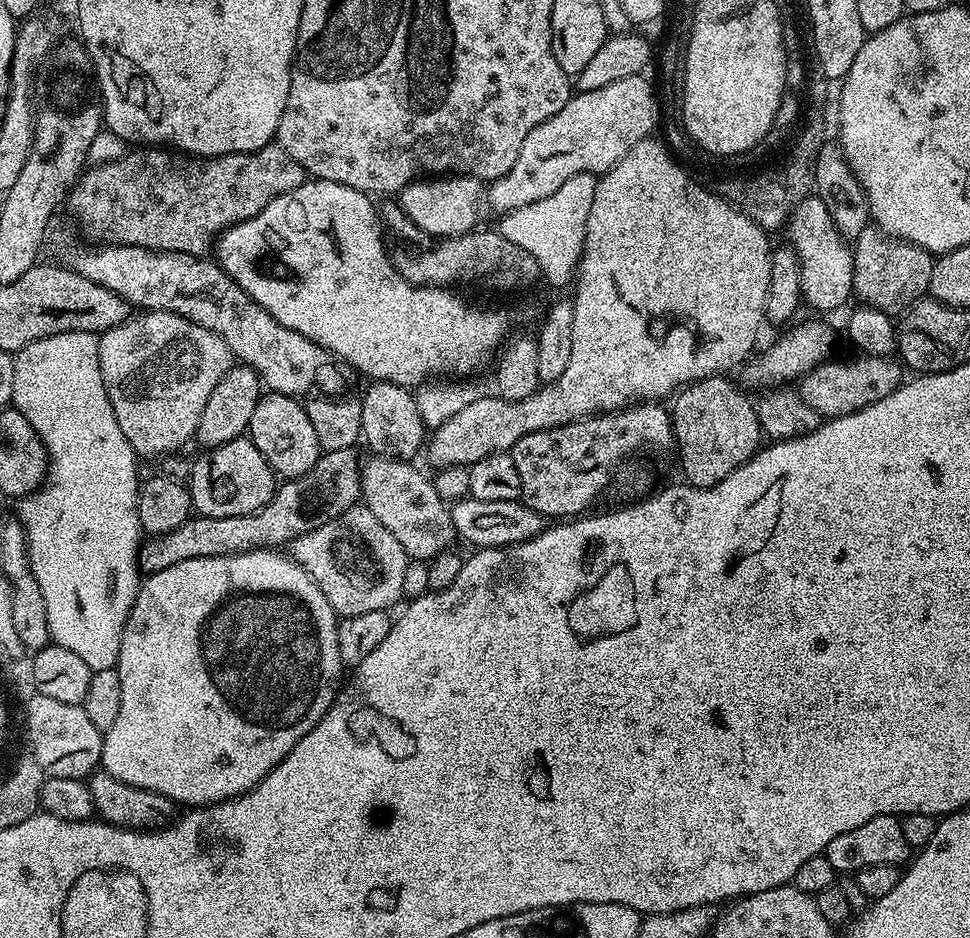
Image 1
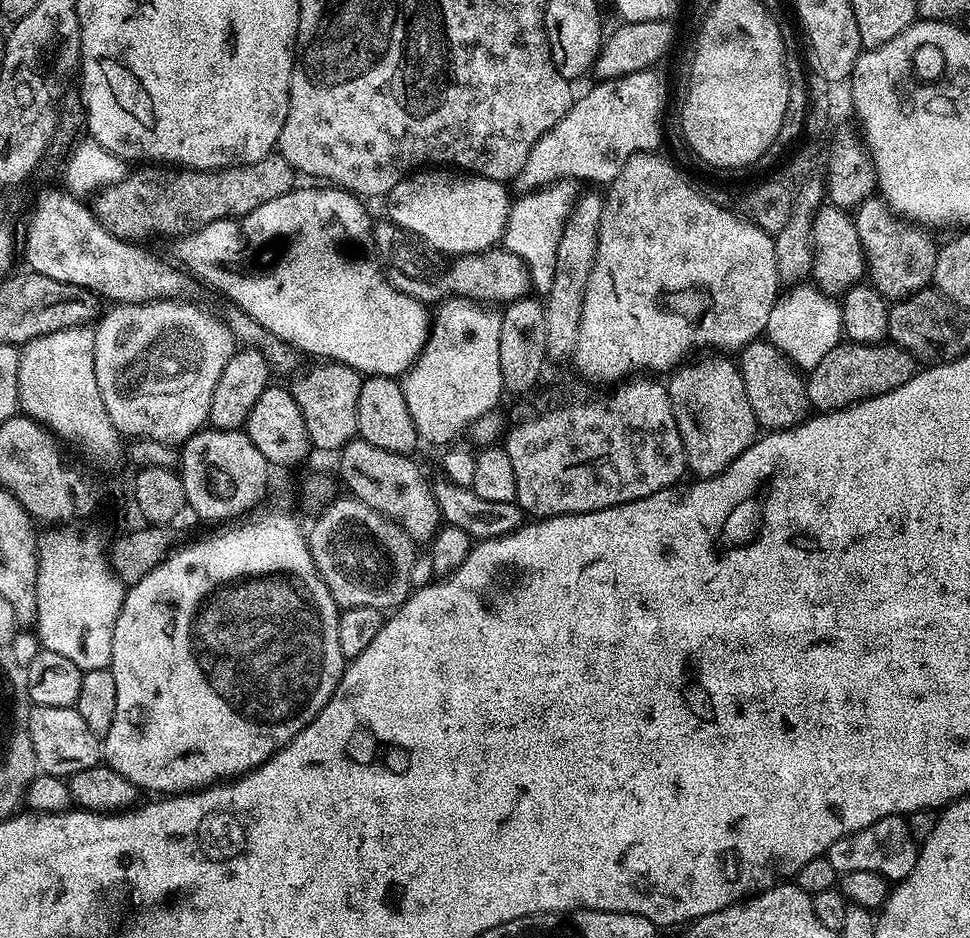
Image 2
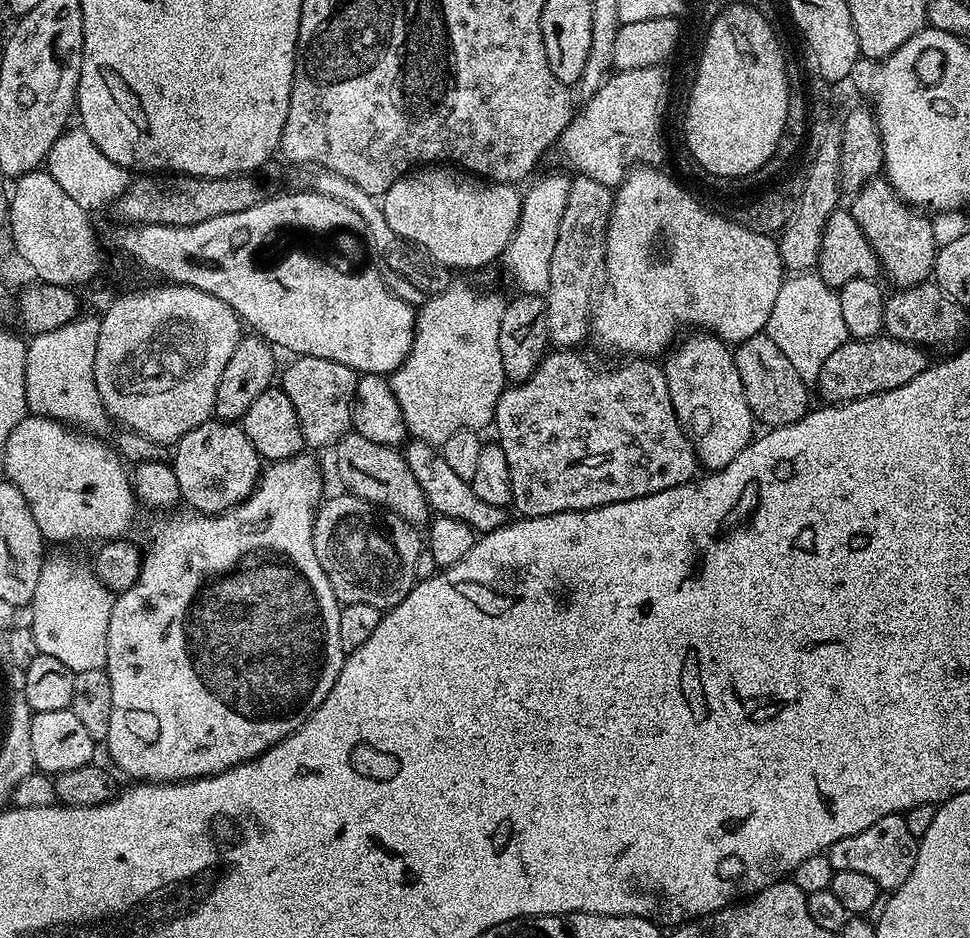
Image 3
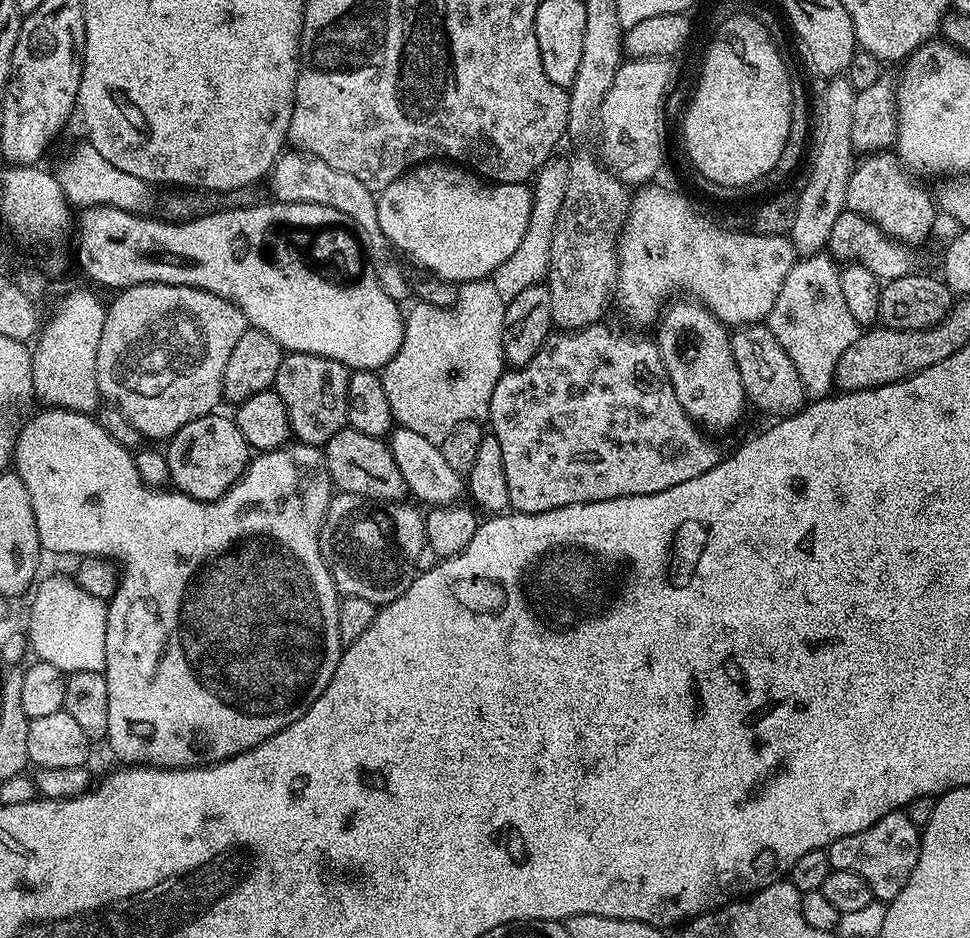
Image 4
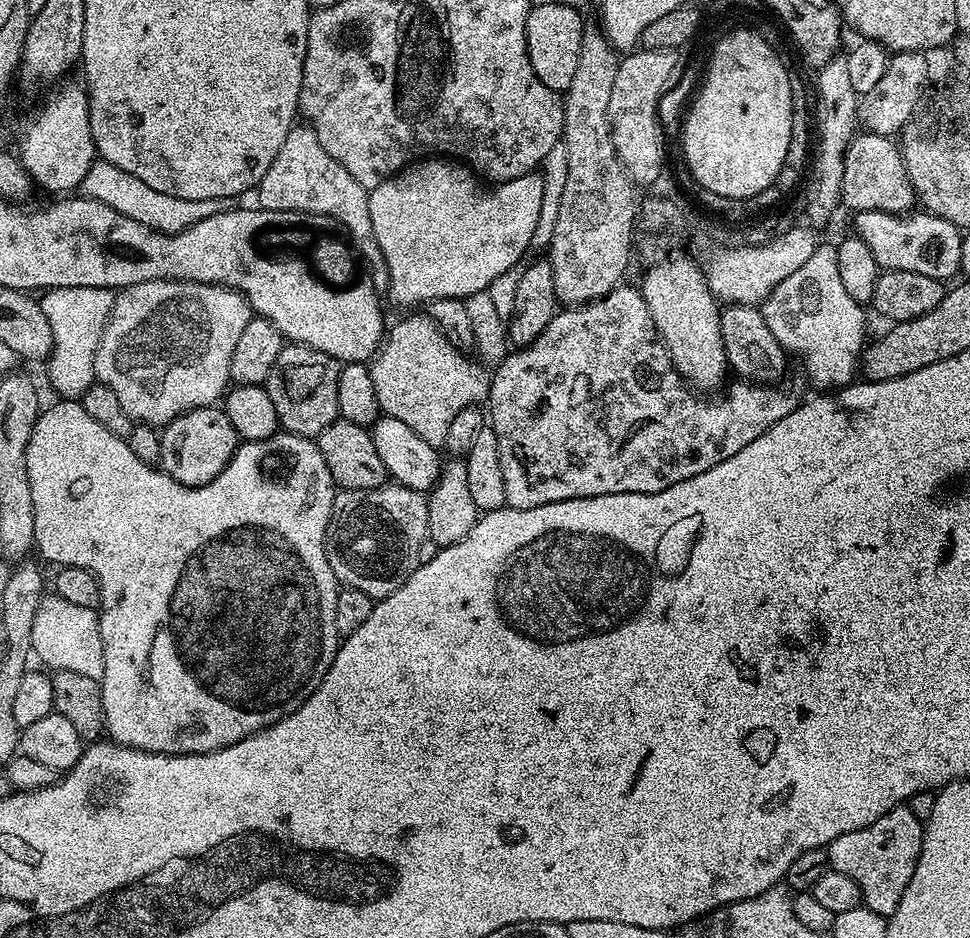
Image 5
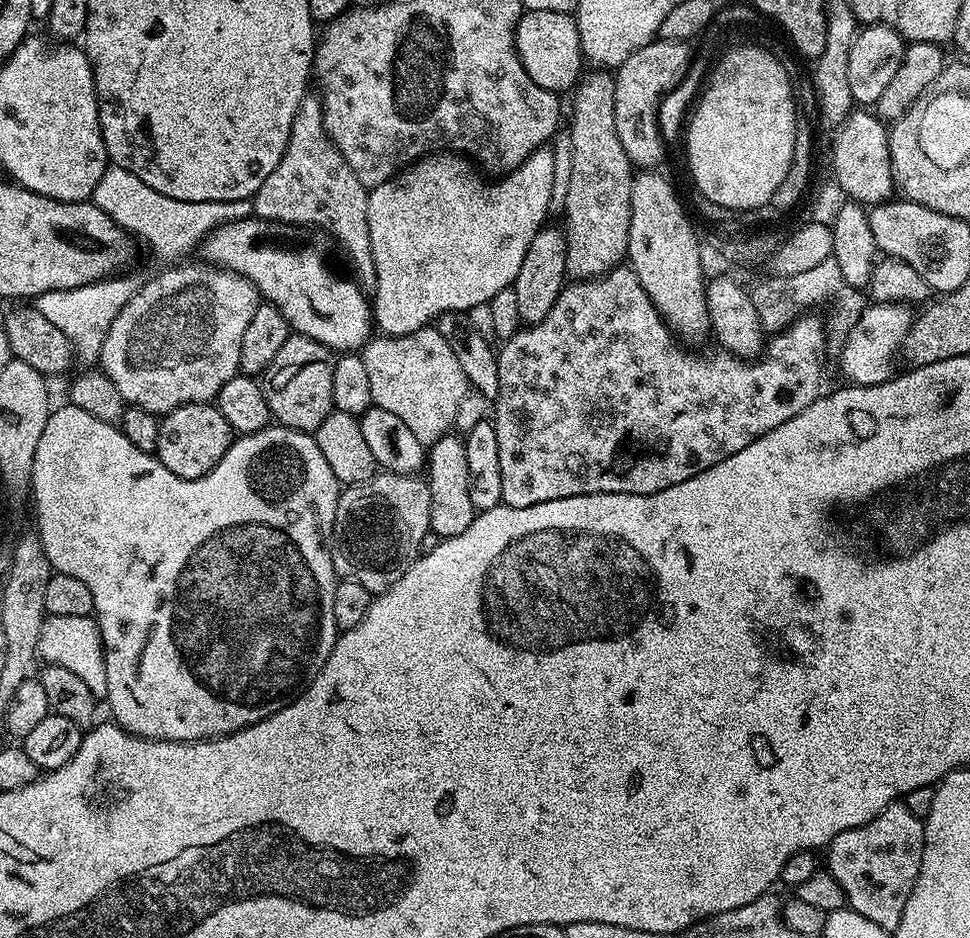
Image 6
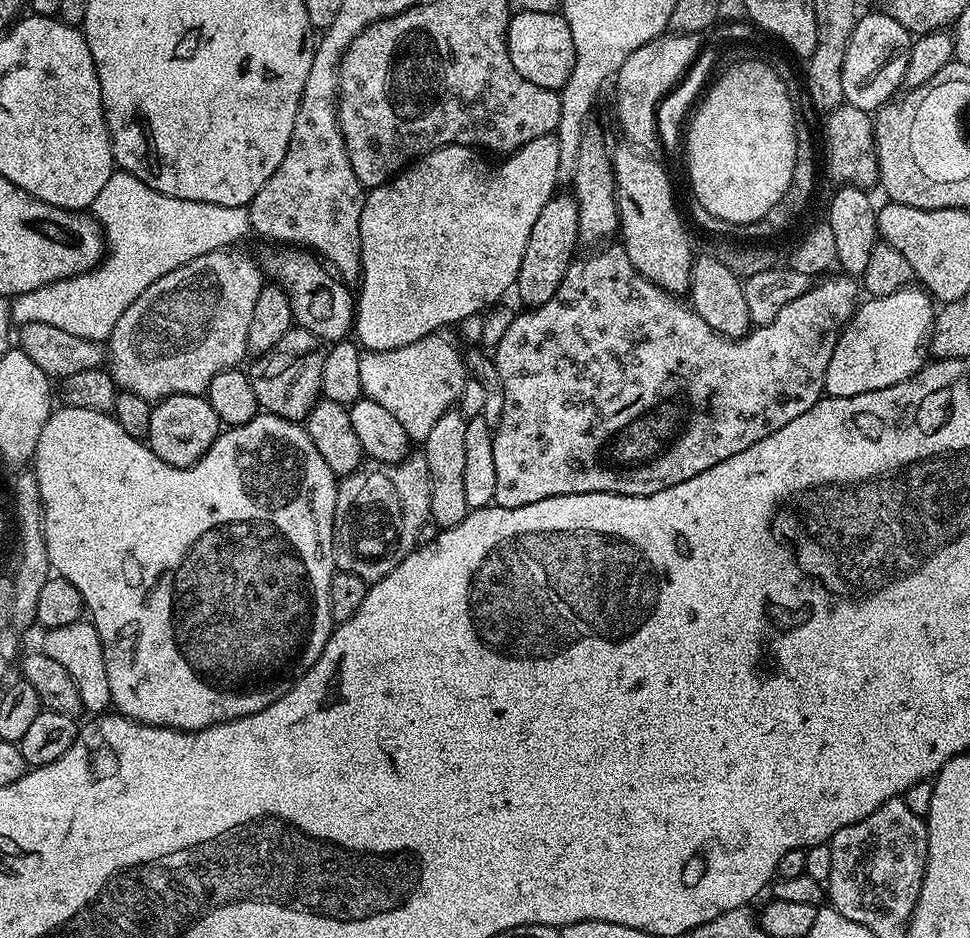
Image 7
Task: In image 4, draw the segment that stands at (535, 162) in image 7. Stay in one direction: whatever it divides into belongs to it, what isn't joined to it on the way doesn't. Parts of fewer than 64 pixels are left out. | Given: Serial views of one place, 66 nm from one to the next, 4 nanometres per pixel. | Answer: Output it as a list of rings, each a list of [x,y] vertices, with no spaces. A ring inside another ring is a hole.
[[[425,162],[418,164],[414,168],[409,168],[407,172],[402,173],[394,182],[390,182],[390,186],[386,186],[376,196],[376,209],[378,210],[378,226],[382,226],[382,234],[386,234],[389,245],[397,253],[409,256],[414,263],[420,268],[425,268],[428,272],[433,272],[435,279],[440,282],[463,282],[466,280],[483,280],[491,277],[494,270],[498,270],[498,266],[502,266],[502,262],[506,262],[506,258],[510,258],[510,254],[514,254],[514,250],[518,250],[518,246],[522,242],[522,237],[526,235],[526,226],[530,223],[530,206],[532,205],[532,189],[527,183],[523,184],[498,184],[495,182],[485,182],[481,177],[473,174],[467,167],[457,166],[452,162]]]

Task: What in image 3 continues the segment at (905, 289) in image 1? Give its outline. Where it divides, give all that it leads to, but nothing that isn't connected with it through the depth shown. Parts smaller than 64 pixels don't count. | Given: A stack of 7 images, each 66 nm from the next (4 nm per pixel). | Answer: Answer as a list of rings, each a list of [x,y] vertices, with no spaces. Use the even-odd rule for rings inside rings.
[[[887,179],[869,180],[851,197],[850,204],[854,222],[858,222],[862,234],[866,234],[870,246],[875,250],[883,275],[888,275],[896,283],[897,289],[925,283],[933,275],[938,251],[936,228],[924,217],[927,215],[923,211],[907,204]]]

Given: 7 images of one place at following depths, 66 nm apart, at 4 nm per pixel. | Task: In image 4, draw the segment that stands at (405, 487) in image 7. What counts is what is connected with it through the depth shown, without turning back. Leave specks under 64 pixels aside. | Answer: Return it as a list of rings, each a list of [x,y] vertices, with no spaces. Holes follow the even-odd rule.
[[[340,492],[332,501],[322,522],[320,553],[336,583],[337,593],[366,598],[383,606],[394,602],[417,578],[415,563],[424,539],[424,516],[408,502],[381,502],[367,496]]]

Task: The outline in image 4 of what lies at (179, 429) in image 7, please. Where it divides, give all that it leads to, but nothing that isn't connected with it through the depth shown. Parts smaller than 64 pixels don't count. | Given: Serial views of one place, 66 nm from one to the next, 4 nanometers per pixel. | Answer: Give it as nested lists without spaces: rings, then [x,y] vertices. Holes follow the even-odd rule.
[[[220,415],[186,422],[186,426],[175,432],[166,444],[170,480],[175,491],[185,492],[195,500],[217,500],[224,496],[248,469],[250,449],[246,438],[242,438],[242,430],[238,430],[231,415]]]

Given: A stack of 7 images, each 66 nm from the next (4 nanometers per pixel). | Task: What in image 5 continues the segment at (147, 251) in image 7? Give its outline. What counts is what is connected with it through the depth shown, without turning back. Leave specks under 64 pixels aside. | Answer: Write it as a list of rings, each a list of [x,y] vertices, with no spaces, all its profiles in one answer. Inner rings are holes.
[[[101,159],[90,166],[79,191],[85,196],[106,202],[106,206],[114,206],[114,210],[126,214],[126,218],[134,218],[134,222],[142,222],[158,232],[181,232],[226,208],[225,201],[222,200],[174,198],[170,194],[162,194],[162,190],[146,186],[142,178],[134,178],[134,174],[126,174],[126,170],[118,170],[118,166]],[[49,288],[39,297],[42,314],[50,322],[52,355],[46,361],[48,380],[60,398],[79,398],[96,380],[94,358],[114,299],[110,288]]]

